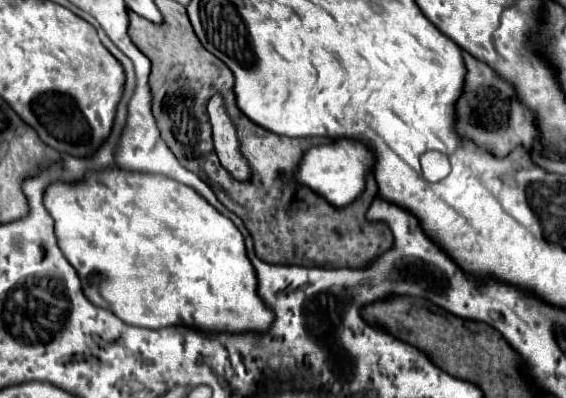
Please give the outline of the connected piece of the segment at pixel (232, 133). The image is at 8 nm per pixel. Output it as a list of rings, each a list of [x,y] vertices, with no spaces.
[[[208,105],[208,115],[214,131],[214,147],[220,157],[220,163],[236,177],[246,179],[250,175],[250,167],[242,159],[238,151],[236,129],[226,111],[220,111],[220,105]]]

